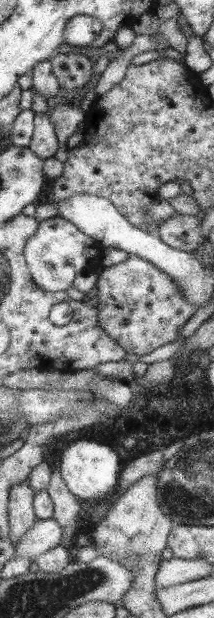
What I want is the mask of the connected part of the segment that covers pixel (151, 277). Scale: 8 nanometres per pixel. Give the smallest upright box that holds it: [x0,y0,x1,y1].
[96,255,197,356]

